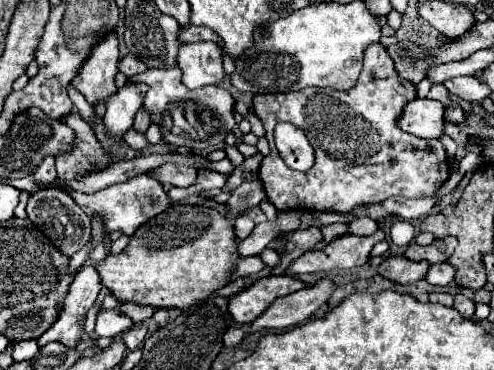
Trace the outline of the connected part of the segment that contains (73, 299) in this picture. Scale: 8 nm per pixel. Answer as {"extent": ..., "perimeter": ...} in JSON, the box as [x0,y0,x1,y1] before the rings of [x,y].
{"extent":[37,254,101,348],"perimeter":[[[89,254],[87,262],[75,274],[69,286],[69,294],[65,296],[57,322],[53,322],[53,326],[41,338],[37,338],[39,346],[45,346],[49,342],[63,342],[69,348],[77,346],[83,334],[85,314],[95,304],[101,290],[101,278],[97,274],[95,264],[97,264],[97,258]]]}

